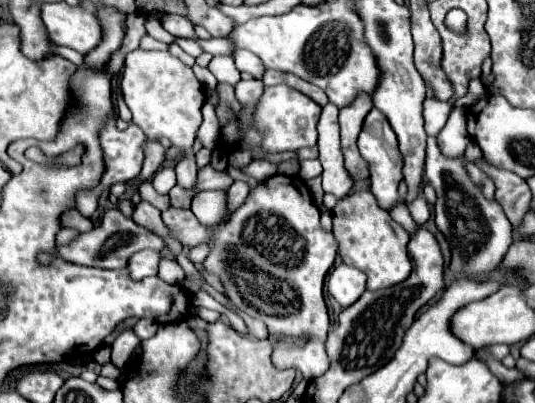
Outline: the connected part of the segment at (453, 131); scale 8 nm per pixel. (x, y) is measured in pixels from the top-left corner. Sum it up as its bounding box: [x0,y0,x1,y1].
[437,109,471,157]

